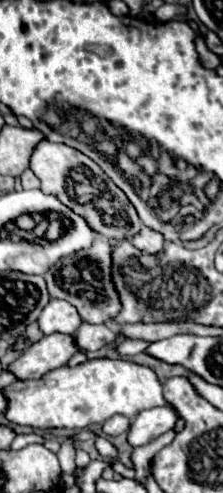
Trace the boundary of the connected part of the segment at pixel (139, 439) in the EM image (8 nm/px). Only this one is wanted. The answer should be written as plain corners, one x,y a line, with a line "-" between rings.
170,407
148,409
148,411
142,411
136,415
136,423
132,421
126,441
132,447
146,445
152,439
160,437
162,433
174,429
174,425
176,425
176,413

